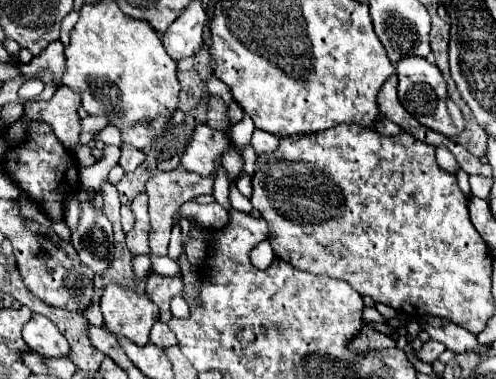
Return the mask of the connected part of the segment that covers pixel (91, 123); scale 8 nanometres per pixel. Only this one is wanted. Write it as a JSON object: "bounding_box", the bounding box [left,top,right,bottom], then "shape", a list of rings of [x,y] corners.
{"bounding_box":[81,116,109,132],"shape":[[[87,116],[85,120],[81,120],[81,130],[83,132],[97,132],[97,130],[103,130],[107,124],[109,122],[103,116]]]}

